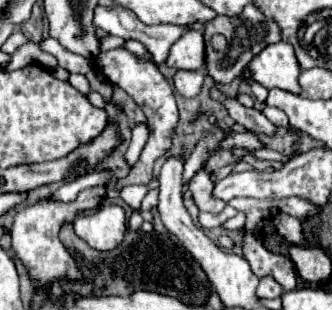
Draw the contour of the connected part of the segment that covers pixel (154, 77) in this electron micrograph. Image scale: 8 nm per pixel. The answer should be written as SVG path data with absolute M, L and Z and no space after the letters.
M120 60L118 64L96 64L96 70L102 72L110 82L122 86L134 98L134 102L146 114L148 128L150 128L150 138L148 138L138 162L130 168L130 174L120 180L110 180L106 184L106 190L120 190L130 184L148 184L152 180L152 166L154 166L156 158L164 156L172 148L172 134L178 126L178 108L176 108L172 86L166 82L166 78L160 74L160 70L156 66L152 66L150 62L142 62L142 60L124 60L124 62Z

